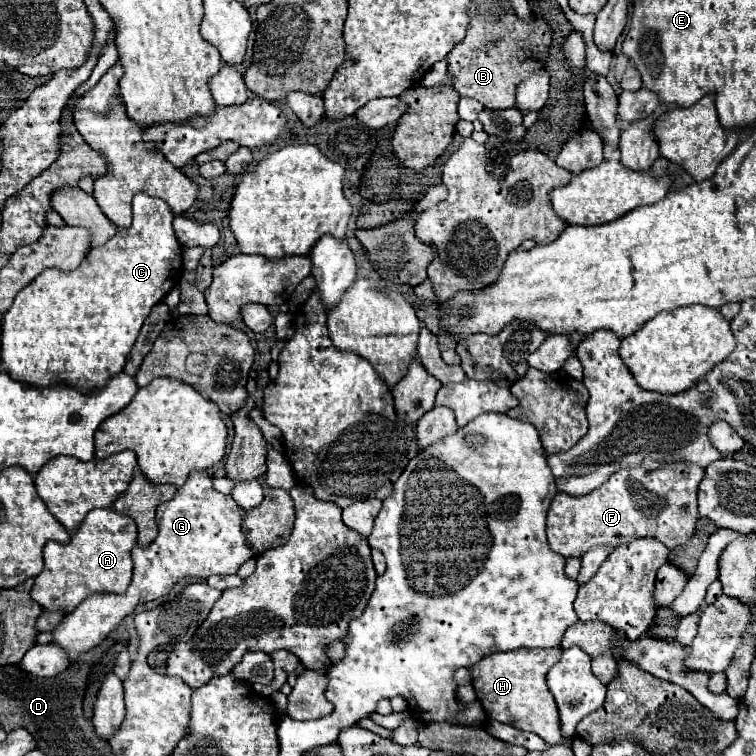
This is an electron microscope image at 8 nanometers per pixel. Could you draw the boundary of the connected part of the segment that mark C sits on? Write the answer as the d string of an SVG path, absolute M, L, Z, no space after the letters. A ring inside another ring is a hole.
M136 194L132 200L130 228L118 228L104 246L92 248L76 270L66 272L46 268L42 276L34 278L24 290L20 290L2 318L2 370L20 382L38 386L66 382L84 392L104 386L110 376L122 372L152 306L166 298L184 272L182 246L174 234L172 220L174 214L164 200Z

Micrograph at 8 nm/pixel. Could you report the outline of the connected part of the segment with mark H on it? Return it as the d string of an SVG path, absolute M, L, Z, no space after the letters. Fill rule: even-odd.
M560 646L536 650L522 648L510 652L496 652L474 664L470 668L472 686L486 716L490 720L498 720L502 724L512 724L514 728L534 732L548 744L558 744L562 736L558 724L558 708L546 686L546 674L560 660L560 656Z

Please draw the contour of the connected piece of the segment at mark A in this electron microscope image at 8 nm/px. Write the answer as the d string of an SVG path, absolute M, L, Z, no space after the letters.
M94 508L86 514L68 544L50 540L44 546L44 570L34 578L30 596L46 610L72 612L94 592L122 594L132 580L130 550L136 544L136 524L114 508Z

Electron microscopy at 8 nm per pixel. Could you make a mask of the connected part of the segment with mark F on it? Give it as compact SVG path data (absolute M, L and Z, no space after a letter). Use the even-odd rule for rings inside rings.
M668 462L658 470L644 470L644 466L620 468L586 496L558 492L546 516L548 544L566 558L582 556L594 544L620 546L640 536L652 536L664 546L676 548L694 534L698 520L696 490L702 478L704 468L698 464ZM644 490L650 494L644 494Z

